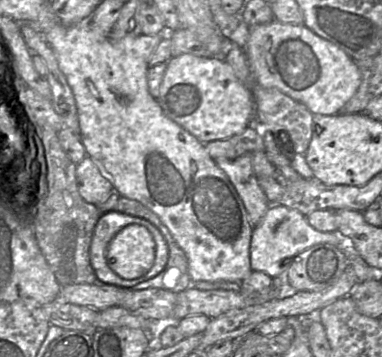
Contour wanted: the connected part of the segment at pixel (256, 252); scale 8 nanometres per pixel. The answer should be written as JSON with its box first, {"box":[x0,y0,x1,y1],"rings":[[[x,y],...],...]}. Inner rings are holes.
{"box":[250,204,341,278],"rings":[[[271,204],[263,219],[253,228],[250,243],[250,265],[252,271],[262,271],[272,278],[285,273],[291,261],[304,250],[321,243],[340,246],[341,235],[338,231],[321,232],[307,221],[307,216],[295,209],[280,204]]]}

